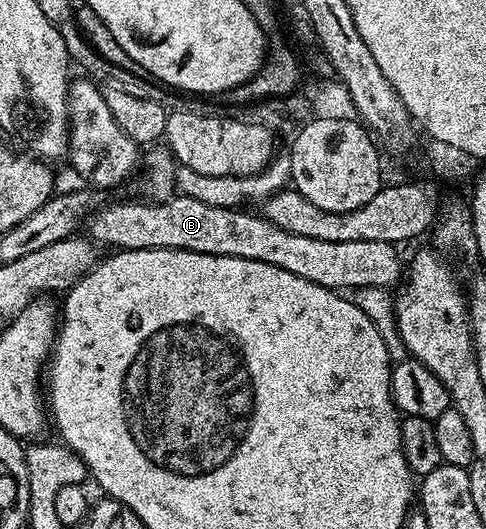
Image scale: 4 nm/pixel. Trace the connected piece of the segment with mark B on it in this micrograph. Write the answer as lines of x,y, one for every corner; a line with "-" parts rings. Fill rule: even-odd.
180,194
156,202
141,200
121,200
106,208
98,207
88,217
88,235
98,245
110,244
113,250
166,248
267,262
291,274
299,274
299,278
307,278
319,286
334,290
363,287
389,290
393,288
392,284
400,285
403,280
403,260
401,264
398,249
387,242
323,242
320,238
303,238
303,234
279,230
279,226
267,222
260,214
252,216
240,207
207,206
196,198

